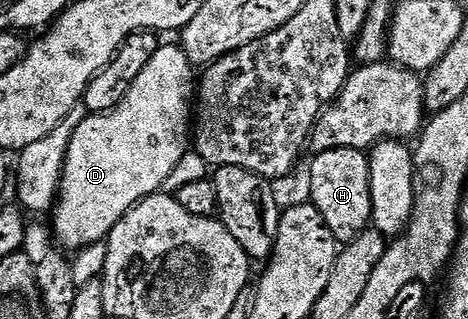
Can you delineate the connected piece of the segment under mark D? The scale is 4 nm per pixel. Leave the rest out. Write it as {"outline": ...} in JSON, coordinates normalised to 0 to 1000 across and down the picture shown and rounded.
{"outline":[[[342,141],[340,157],[327,176],[327,188],[318,188],[318,201],[310,201],[310,226],[301,226],[301,238],[293,238],[293,251],[284,251],[284,263],[276,276],[276,288],[267,288],[267,313],[259,313],[259,326],[250,326],[250,339],[241,339],[229,357],[197,357],[156,414],[156,426],[147,439],[147,464],[143,467],[143,498],[135,505],[135,542],[124,561],[126,571],[126,636],[118,646],[118,696],[113,693],[113,730],[118,755],[135,774],[143,790],[167,790],[182,771],[201,771],[218,762],[237,721],[271,674],[303,621],[316,621],[323,608],[338,608],[348,592],[353,564],[361,564],[361,539],[370,539],[370,527],[378,527],[378,514],[387,514],[387,502],[404,480],[404,448],[412,433],[412,320],[410,310],[421,295],[421,245],[412,229],[408,191],[402,188],[400,169],[391,157],[389,141],[357,144]]]}

